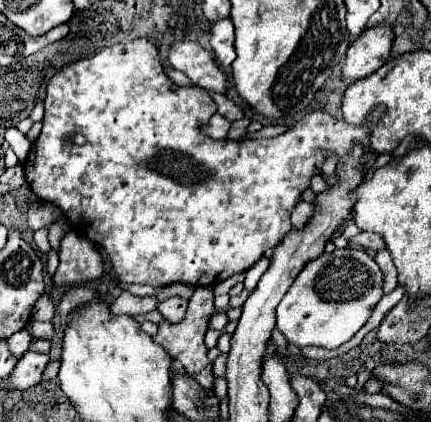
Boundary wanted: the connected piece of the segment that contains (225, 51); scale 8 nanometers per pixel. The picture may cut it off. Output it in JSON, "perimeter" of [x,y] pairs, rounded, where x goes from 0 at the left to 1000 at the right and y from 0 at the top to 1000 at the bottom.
{"perimeter":[[[536,43],[499,47],[490,62],[490,109],[513,161],[531,161],[545,142],[545,71]]]}

